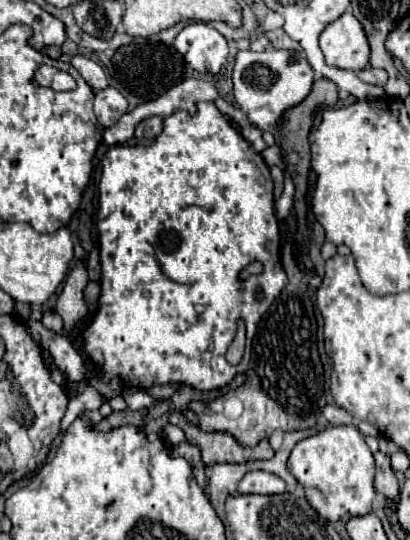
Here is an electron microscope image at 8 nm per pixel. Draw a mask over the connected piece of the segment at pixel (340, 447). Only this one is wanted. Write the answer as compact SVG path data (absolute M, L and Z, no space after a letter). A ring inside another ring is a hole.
M329 426L327 430L297 442L289 456L289 472L305 488L305 498L329 522L365 516L375 498L375 460L363 434L353 426Z

